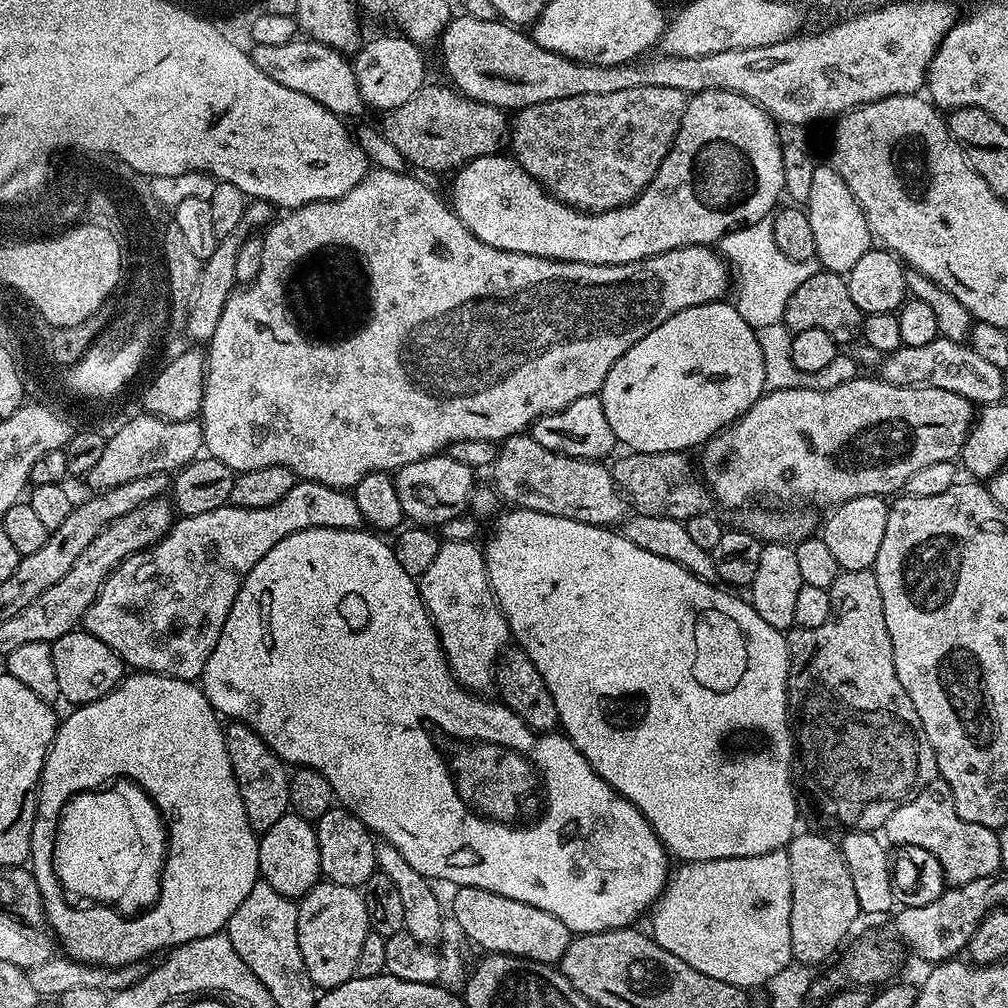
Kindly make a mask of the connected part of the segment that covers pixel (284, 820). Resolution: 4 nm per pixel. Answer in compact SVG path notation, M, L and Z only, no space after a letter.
M295 814L283 816L278 818L278 822L274 822L274 826L270 826L270 830L262 833L259 841L258 862L261 877L270 886L274 886L278 894L299 898L321 883L318 838L313 821Z

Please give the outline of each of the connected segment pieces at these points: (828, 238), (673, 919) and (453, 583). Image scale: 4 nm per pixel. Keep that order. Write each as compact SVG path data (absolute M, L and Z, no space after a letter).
M818 166L814 170L806 211L810 218L810 227L814 230L816 260L821 269L847 274L854 262L858 262L858 258L862 258L862 254L873 247L874 237L866 222L866 214L854 194L850 194L850 186L842 182L835 168Z
M787 849L765 855L738 858L687 861L669 875L664 892L652 910L652 929L656 944L680 958L692 969L718 981L730 982L745 990L765 985L790 964L790 905L793 902L793 879Z
M450 540L441 543L438 550L438 558L434 558L430 570L419 577L418 587L420 597L428 607L428 614L432 618L432 624L436 627L436 633L440 639L440 645L448 665L456 679L469 690L480 690L494 680L496 661L500 659L500 653L504 651L510 640L508 620L496 603L496 596L492 593L492 587L488 581L488 571L484 561L484 553L470 540Z

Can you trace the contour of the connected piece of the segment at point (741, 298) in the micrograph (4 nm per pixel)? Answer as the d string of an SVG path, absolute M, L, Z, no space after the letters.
M759 220L756 224L728 232L719 240L718 251L734 273L734 303L738 314L742 314L744 321L754 329L781 323L786 302L790 302L794 290L798 290L798 286L802 286L806 278L818 271L816 260L790 262L790 258L786 258L786 254L778 250L768 220Z

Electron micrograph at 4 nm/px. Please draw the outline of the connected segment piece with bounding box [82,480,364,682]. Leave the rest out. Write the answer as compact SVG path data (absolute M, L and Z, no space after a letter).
M300 480L292 487L290 494L286 494L286 498L274 502L274 506L262 506L261 508L234 508L225 506L218 510L206 510L206 514L180 516L179 519L173 523L172 529L169 530L153 548L147 548L144 552L137 552L131 559L123 560L123 562L109 574L106 578L106 582L100 588L100 595L97 596L96 601L88 607L88 613L84 616L82 621L83 631L89 632L91 636L98 638L102 642L106 642L106 646L110 646L110 650L114 650L124 659L125 665L127 665L129 669L142 672L157 672L160 676L169 676L170 678L178 678L179 680L199 681L201 677L203 677L206 662L210 658L210 654L214 650L214 646L222 634L222 626L226 622L226 618L234 606L234 598L238 594L242 582L250 574L250 570L254 570L254 566L265 554L270 550L274 550L274 546L278 542L282 542L282 538L286 538L298 530L306 530L307 528L359 529L363 524L364 515L358 510L358 502L351 491L331 488L330 486L319 484L313 480Z

